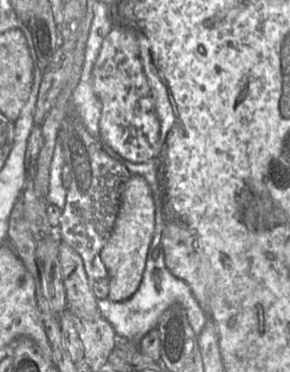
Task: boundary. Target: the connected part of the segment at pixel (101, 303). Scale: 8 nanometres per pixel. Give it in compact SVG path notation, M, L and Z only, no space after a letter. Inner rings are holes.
M155 240L150 246L141 284L131 298L122 302L109 298L97 301L100 315L112 325L119 337L129 341L138 341L147 332L156 329L162 314L173 304L180 304L185 308L189 323L199 335L207 322L207 316L188 284L174 276L166 267L161 240Z

